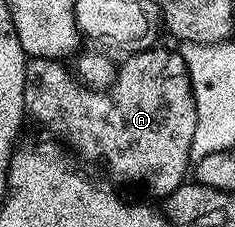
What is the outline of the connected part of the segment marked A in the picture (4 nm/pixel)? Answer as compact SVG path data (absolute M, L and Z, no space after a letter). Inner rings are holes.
M143 47L138 51L132 52L127 62L118 66L115 74L115 80L106 89L88 88L79 80L70 68L66 69L62 60L54 57L33 57L30 58L25 67L25 103L23 108L26 116L31 117L39 125L44 125L47 129L52 129L55 133L67 133L71 140L71 145L87 161L103 160L107 164L107 169L119 181L140 181L151 193L156 193L159 199L165 199L178 185L184 184L189 177L189 166L192 164L191 144L193 143L193 131L197 127L197 107L195 106L195 96L191 90L191 80L187 74L187 68L183 62L180 52L171 49L151 49L152 47Z

